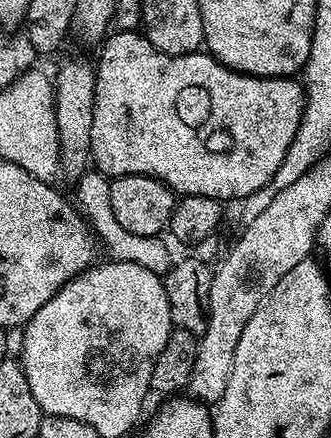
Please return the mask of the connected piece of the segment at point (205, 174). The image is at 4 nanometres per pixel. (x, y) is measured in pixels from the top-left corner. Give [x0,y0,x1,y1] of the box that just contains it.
[90,29,306,200]

